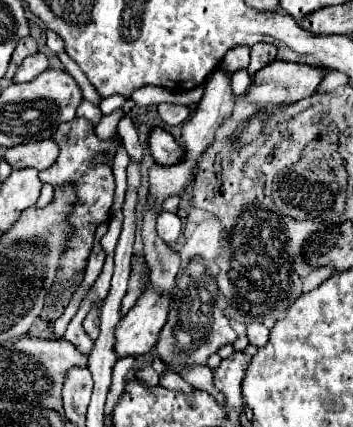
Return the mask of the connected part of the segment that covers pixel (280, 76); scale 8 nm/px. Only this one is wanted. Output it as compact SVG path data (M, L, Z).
M273 60L265 68L261 68L257 74L253 74L251 86L243 94L243 100L251 102L251 104L259 104L259 106L293 104L293 102L297 102L301 98L311 96L315 92L317 84L321 82L321 78L323 78L323 70L311 70L311 66L291 64L291 62L283 62L283 60Z

